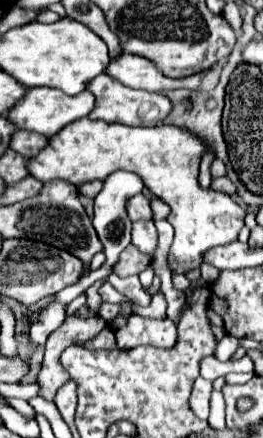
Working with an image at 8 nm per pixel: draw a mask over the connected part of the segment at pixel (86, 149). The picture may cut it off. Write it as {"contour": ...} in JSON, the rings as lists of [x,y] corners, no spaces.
{"contour":[[[83,118],[71,122],[49,140],[49,146],[39,152],[37,158],[27,160],[29,174],[41,182],[49,180],[67,180],[75,186],[101,180],[105,182],[111,172],[129,170],[139,174],[143,184],[151,194],[161,198],[171,206],[167,222],[175,228],[175,240],[169,250],[169,260],[175,274],[185,274],[201,266],[203,254],[213,246],[223,246],[237,240],[241,228],[245,226],[245,214],[231,196],[221,192],[203,190],[197,182],[199,162],[203,152],[203,142],[181,130],[177,126],[125,126],[125,124],[107,124],[103,120]]]}

